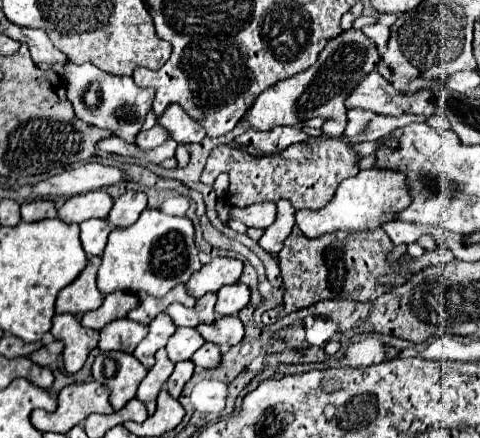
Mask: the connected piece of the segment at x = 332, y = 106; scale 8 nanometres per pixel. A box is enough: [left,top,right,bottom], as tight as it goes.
[243,30,379,136]

